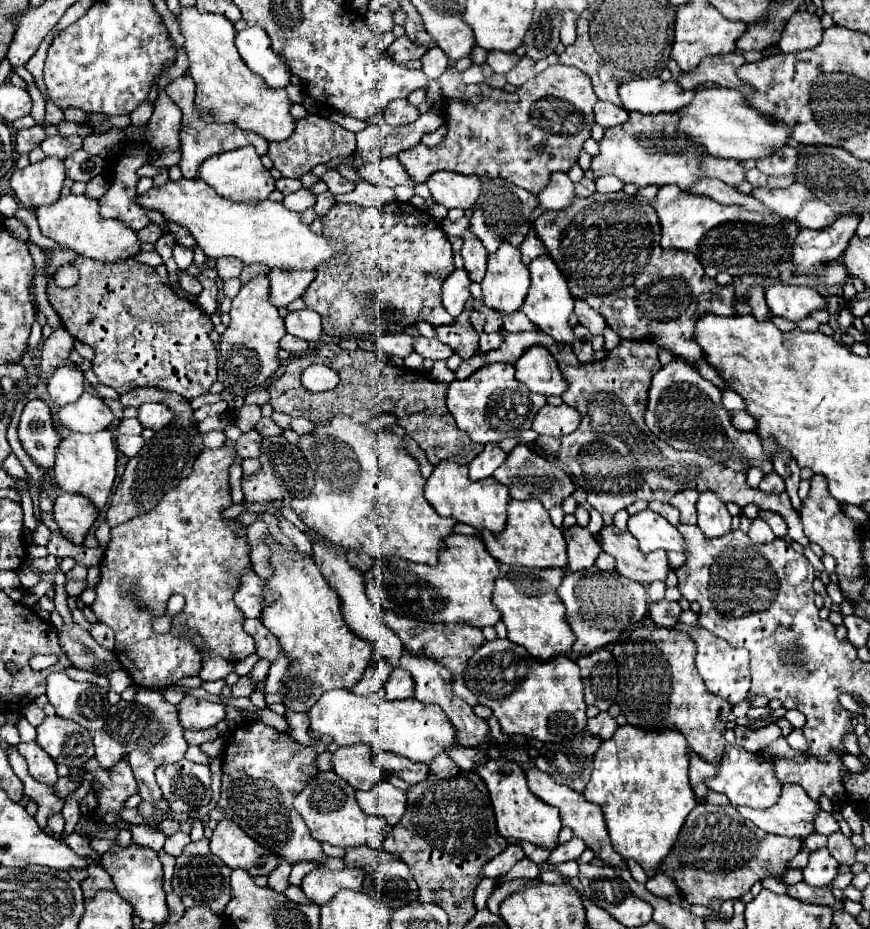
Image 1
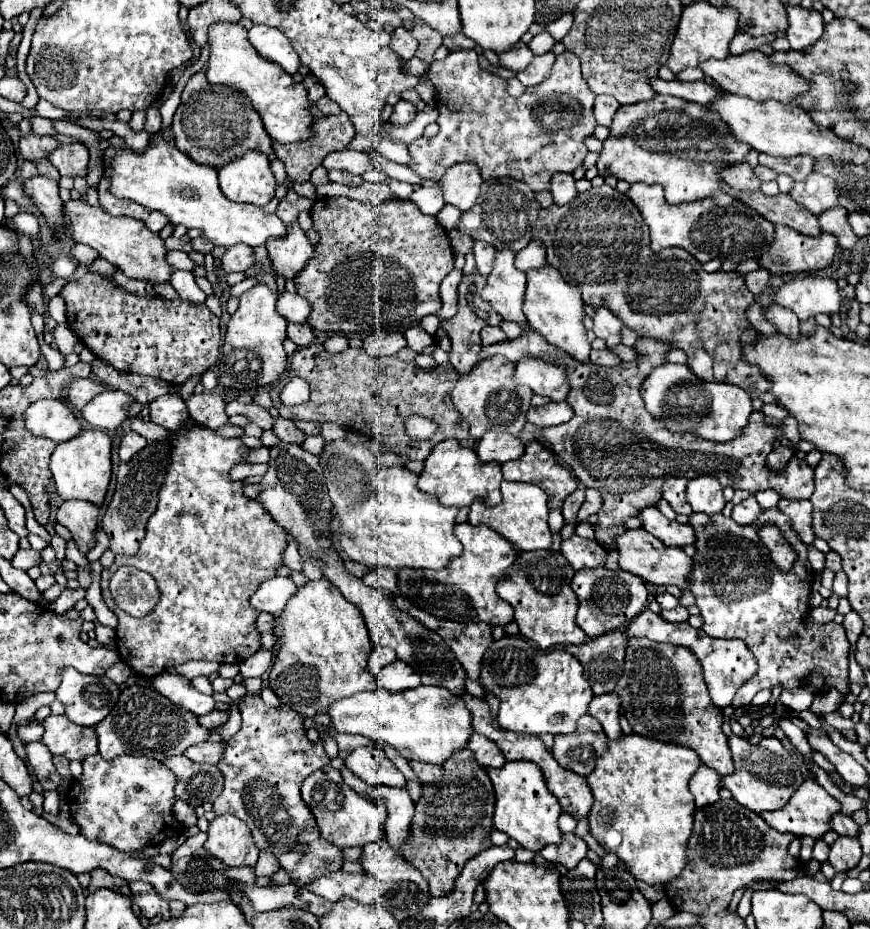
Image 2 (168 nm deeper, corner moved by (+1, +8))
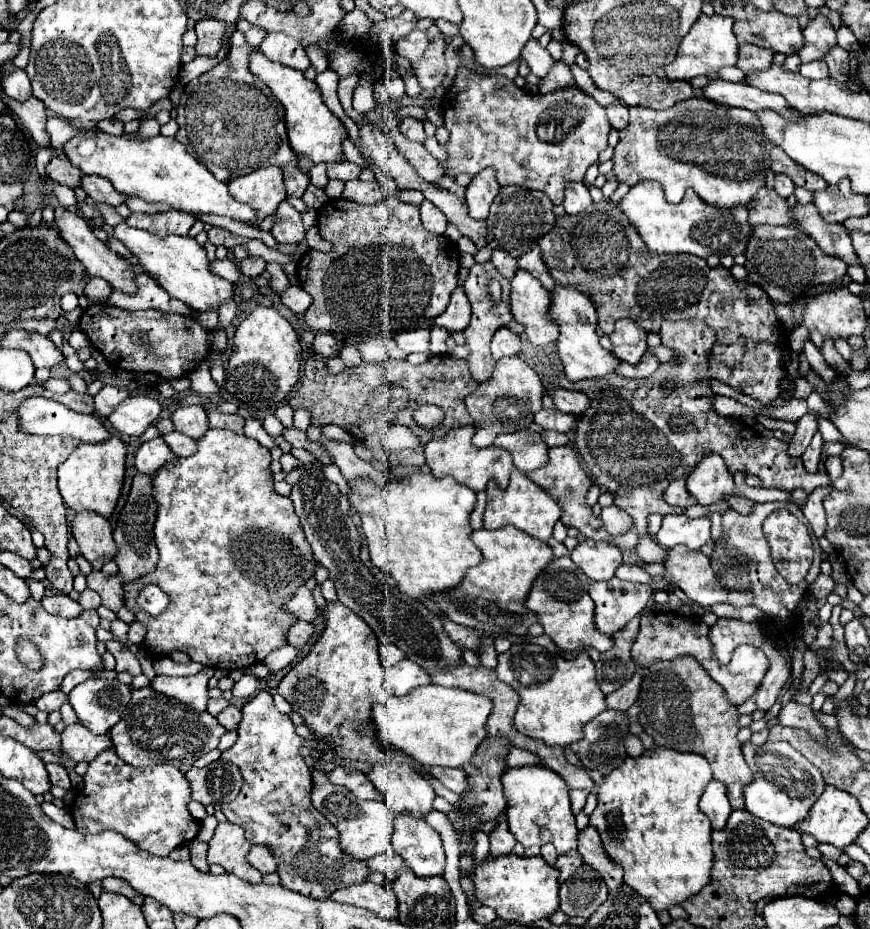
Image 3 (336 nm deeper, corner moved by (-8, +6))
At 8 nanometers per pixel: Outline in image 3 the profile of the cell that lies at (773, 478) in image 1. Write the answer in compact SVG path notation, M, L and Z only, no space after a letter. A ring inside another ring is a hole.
M808 411L798 423L796 423L796 433L788 445L788 453L792 457L802 457L802 453L806 451L810 439L814 437L814 433L818 431L818 413Z

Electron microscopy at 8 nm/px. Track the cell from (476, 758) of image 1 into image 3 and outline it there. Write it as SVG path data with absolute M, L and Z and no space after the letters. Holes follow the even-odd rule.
M512 747L512 749L510 749L510 753L506 755L506 763L508 763L508 767L540 765L540 757L536 757L536 753L532 753L532 751L526 751L526 749Z

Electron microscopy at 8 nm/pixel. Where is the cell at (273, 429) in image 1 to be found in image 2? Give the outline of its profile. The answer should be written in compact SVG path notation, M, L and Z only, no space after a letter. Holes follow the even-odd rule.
M277 417L275 419L275 425L273 425L273 433L279 437L279 439L283 439L285 443L301 443L301 439L303 439L303 435L301 435L301 431L295 427L295 423L293 421L287 421L287 419L283 419L283 417Z

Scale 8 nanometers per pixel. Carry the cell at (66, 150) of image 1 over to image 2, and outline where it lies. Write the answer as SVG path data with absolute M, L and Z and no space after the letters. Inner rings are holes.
M73 141L73 143L59 143L51 153L49 161L59 169L61 175L67 177L77 177L77 175L87 175L87 161L89 161L89 151L83 143Z

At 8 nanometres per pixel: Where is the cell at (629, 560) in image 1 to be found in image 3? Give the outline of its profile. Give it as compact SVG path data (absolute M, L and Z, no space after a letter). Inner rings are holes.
M676 545L674 549L668 549L668 557L664 565L666 565L666 579L676 587L680 587L692 601L698 601L706 609L710 609L716 603L726 603L732 607L752 605L750 589L724 589L724 585L720 585L720 579L716 577L716 571L712 569L710 559L702 551L690 551L684 545Z

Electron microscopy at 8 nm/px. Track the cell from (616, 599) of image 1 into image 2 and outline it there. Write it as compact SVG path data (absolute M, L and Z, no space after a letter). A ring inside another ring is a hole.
M595 567L595 571L577 571L571 589L575 591L579 599L579 613L577 613L577 625L585 631L587 637L599 637L607 631L623 629L639 615L649 601L649 589L637 575L631 575L623 569L619 571L607 571L605 567Z

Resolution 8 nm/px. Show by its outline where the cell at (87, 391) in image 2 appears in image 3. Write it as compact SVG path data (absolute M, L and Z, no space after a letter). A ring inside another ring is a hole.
M106 385L96 397L94 397L94 403L96 403L96 415L100 417L108 417L112 413L112 409L116 409L116 405L120 405L120 401L128 399L128 391L122 389L122 387L112 387L112 385Z

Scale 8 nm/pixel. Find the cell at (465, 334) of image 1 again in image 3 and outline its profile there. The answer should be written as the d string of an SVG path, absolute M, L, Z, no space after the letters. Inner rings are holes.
M492 261L488 263L482 263L482 265L474 265L470 269L470 275L468 279L464 281L464 293L472 305L472 321L470 325L464 329L464 335L466 335L466 345L470 347L470 357L468 357L468 365L470 365L470 373L472 377L478 381L478 383L484 383L488 381L488 377L492 377L492 369L494 369L494 359L490 355L490 341L492 341L492 335L496 333L496 325L498 329L508 325L508 321L512 319L512 313L510 313L510 299L508 299L508 293L510 293L510 281L506 277L502 277L498 273L498 269L492 265ZM492 279L498 279L502 281L504 285L504 295L498 303L494 303L490 299L490 293L488 293L488 283Z

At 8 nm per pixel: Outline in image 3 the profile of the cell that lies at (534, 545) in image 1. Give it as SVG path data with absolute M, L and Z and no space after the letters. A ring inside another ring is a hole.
M518 469L512 471L510 483L506 489L500 489L496 481L490 481L486 487L486 495L488 495L488 503L484 511L484 529L500 529L504 525L514 525L520 531L542 541L548 541L552 537L554 523L560 519L562 509L544 489L540 489L534 481L530 481Z

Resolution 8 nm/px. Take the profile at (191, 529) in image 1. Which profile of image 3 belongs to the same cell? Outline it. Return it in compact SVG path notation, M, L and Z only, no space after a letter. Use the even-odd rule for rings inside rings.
M210 429L198 439L196 455L182 457L176 465L170 463L154 475L154 499L158 503L154 523L154 541L160 551L158 569L124 585L126 607L134 609L136 619L148 625L144 645L154 657L184 651L192 661L206 667L232 671L260 663L268 653L288 643L286 633L296 619L292 613L284 611L284 601L288 601L306 579L314 577L318 563L298 523L292 499L274 491L270 463L270 451L258 441L228 429ZM150 583L158 585L170 597L170 605L158 617L148 615L136 605L138 591Z

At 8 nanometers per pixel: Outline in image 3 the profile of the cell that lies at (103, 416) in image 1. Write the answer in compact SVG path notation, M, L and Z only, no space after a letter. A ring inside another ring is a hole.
M132 395L124 403L120 403L120 407L108 417L108 421L120 433L140 437L150 425L156 423L160 411L162 407L158 401L144 395Z

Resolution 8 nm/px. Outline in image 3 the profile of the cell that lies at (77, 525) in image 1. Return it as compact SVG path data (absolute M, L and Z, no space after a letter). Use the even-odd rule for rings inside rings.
M82 511L74 517L70 529L72 537L80 545L80 553L96 571L100 571L106 561L112 561L116 557L118 549L112 539L112 527L104 517Z

